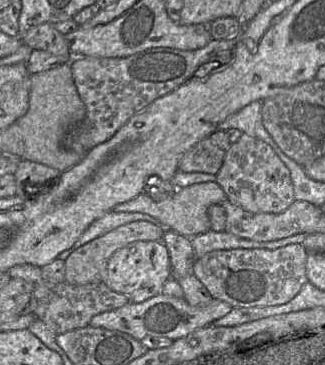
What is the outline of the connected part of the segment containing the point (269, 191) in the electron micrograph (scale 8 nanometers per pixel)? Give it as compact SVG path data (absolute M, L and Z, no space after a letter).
M245 133L225 151L222 166L215 177L228 200L251 213L278 214L295 202L289 169L269 145Z

